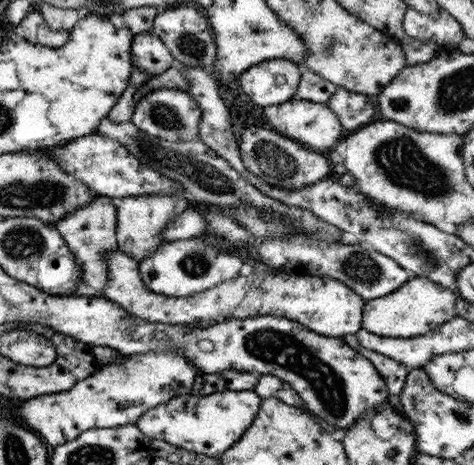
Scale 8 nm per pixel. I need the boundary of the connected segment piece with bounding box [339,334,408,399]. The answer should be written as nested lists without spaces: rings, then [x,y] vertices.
[[[346,334],[343,337],[339,337],[349,348],[354,349],[355,352],[361,354],[363,358],[369,360],[371,365],[377,370],[387,387],[387,392],[392,399],[397,398],[401,394],[401,388],[405,381],[405,376],[407,376],[408,370],[405,369],[405,366],[399,364],[397,361],[383,357],[383,355],[367,350],[361,345],[355,338],[355,336]]]

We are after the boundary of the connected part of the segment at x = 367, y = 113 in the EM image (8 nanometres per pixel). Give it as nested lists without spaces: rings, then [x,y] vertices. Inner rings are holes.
[[[337,88],[325,105],[336,114],[345,133],[357,131],[378,119],[374,98],[347,89]]]

